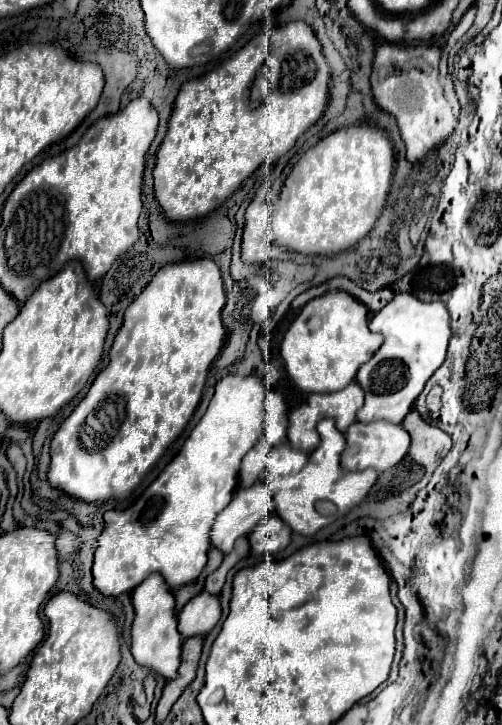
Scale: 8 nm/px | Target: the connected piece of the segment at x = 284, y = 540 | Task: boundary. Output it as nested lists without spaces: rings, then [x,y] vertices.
[[[274,514],[264,518],[250,534],[250,546],[256,554],[280,552],[288,544],[290,544],[290,528]]]

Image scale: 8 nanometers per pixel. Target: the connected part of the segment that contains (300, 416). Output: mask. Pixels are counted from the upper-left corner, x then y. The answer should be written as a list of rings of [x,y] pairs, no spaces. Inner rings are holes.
[[[352,382],[350,386],[346,386],[344,390],[340,392],[326,392],[326,394],[310,394],[308,400],[296,408],[292,414],[290,414],[290,426],[288,426],[288,442],[298,448],[298,450],[304,450],[304,452],[312,452],[316,450],[316,444],[318,444],[318,434],[316,434],[316,424],[322,420],[322,418],[328,418],[332,416],[336,422],[338,422],[338,430],[346,432],[346,428],[354,422],[356,418],[356,412],[358,408],[362,406],[364,402],[364,392],[362,388]]]

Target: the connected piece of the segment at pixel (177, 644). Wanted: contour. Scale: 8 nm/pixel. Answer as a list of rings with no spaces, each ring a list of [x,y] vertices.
[[[150,574],[134,592],[132,604],[136,610],[134,624],[132,624],[132,656],[140,666],[152,668],[162,674],[166,680],[176,678],[176,670],[180,666],[180,648],[184,638],[178,632],[176,612],[174,612],[174,594],[166,586],[160,574]]]

